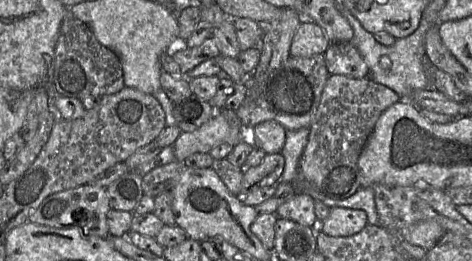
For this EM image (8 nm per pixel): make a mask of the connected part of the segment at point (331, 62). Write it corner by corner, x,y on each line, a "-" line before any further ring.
331,42
324,52
324,58
330,75
360,79
369,74
368,65
351,42

